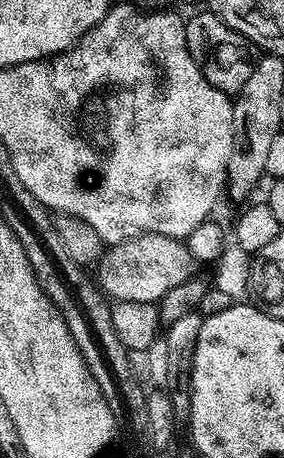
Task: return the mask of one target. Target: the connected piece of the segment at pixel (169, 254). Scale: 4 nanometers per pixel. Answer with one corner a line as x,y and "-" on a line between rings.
147,233
113,244
101,258
98,281
101,290
113,300
155,304
166,295
166,291
190,280
192,268
192,256
181,238

